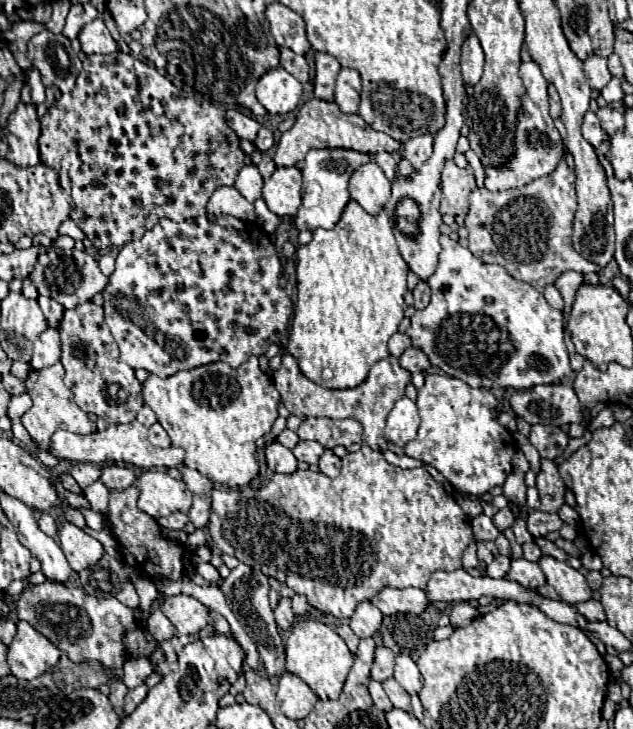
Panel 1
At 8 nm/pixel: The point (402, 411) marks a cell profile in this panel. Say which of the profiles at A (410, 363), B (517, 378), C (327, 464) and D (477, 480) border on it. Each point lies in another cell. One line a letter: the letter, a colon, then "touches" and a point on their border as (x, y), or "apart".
A: apart
B: apart
C: apart
D: touches (418, 426)

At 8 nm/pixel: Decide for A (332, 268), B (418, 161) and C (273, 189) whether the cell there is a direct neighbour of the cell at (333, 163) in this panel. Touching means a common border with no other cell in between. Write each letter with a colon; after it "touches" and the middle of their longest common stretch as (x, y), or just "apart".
A: touches (337, 221)
B: apart
C: touches (301, 192)

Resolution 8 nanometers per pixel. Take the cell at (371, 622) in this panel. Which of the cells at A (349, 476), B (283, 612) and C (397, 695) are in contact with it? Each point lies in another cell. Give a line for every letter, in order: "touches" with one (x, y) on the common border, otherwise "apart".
A: touches (356, 606)
B: apart
C: apart

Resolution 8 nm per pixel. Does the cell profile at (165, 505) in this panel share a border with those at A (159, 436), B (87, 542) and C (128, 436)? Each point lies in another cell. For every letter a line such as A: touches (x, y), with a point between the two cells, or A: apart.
A: apart
B: apart
C: touches (153, 469)

